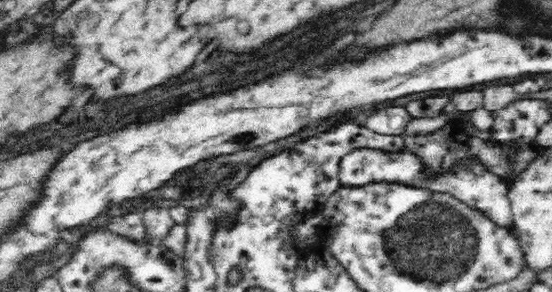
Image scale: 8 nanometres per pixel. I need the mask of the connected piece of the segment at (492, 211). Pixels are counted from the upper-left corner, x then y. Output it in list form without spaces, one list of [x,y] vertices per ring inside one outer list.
[[[404,148],[398,152],[386,153],[378,149],[356,149],[348,153],[340,163],[340,181],[344,187],[362,187],[369,183],[402,183],[433,192],[451,194],[471,209],[480,211],[494,223],[502,227],[511,226],[513,212],[508,199],[510,183],[494,174],[478,155],[468,155],[467,159],[456,160],[444,170],[432,170],[420,155]]]

